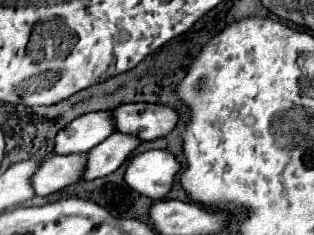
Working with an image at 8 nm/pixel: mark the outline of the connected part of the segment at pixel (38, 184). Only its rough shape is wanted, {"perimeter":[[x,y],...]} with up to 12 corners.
{"perimeter":[[51,155],[31,175],[35,195],[79,181],[85,155]]}

